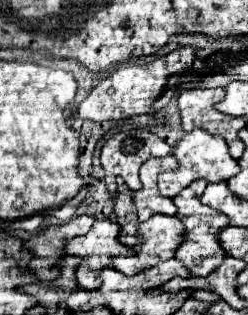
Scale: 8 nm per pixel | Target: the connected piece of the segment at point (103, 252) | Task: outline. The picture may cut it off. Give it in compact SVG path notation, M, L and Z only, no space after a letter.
M97 219L93 229L87 235L75 237L65 247L67 255L99 255L99 257L119 257L133 255L131 247L125 247L119 241L119 225L111 223L111 219Z

